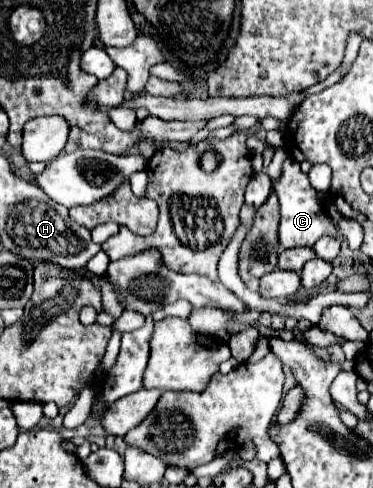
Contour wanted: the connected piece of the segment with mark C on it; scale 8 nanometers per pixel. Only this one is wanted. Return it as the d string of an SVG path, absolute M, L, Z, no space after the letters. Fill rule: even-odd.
M287 155L283 167L281 167L281 177L273 183L273 191L279 197L281 203L281 225L279 225L279 243L283 249L289 247L299 247L299 245L313 245L319 237L323 235L333 235L337 237L335 225L329 223L325 207L315 199L315 189L311 187L307 175L299 169L299 163Z

